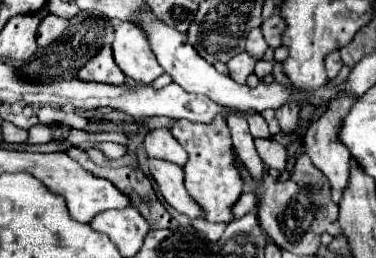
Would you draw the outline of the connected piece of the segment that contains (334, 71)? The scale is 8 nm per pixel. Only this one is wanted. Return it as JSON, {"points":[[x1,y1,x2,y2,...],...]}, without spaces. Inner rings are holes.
{"points":[[332,51,330,57,326,57,326,73,330,79,334,79,338,75,338,71,342,69,342,59,338,51]]}

